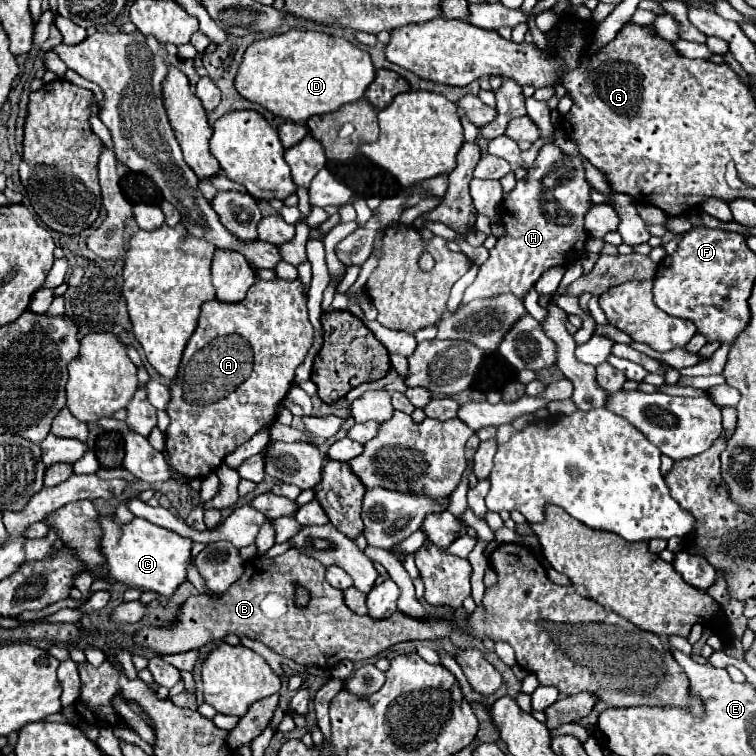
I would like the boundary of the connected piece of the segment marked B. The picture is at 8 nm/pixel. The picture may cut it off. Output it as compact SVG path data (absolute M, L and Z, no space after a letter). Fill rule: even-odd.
M290 549L274 559L252 557L248 559L242 577L218 599L196 595L180 607L180 617L172 627L148 627L142 629L134 641L140 647L154 649L156 653L184 653L198 649L214 639L224 639L228 633L238 637L250 637L262 641L278 655L290 657L300 665L316 665L320 669L332 669L338 661L366 661L400 641L412 639L440 639L454 629L448 621L410 621L402 613L394 613L388 621L370 621L366 615L352 613L342 601L342 591L334 589L324 579L326 567L298 549ZM294 585L302 585L312 593L306 609L294 607Z

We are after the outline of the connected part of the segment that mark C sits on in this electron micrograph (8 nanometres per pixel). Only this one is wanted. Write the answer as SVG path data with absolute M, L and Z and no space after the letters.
M100 517L100 527L104 531L102 555L106 557L112 581L122 581L138 589L150 589L164 597L172 597L186 581L186 571L194 561L190 539L138 517L128 525L116 525L114 517Z

